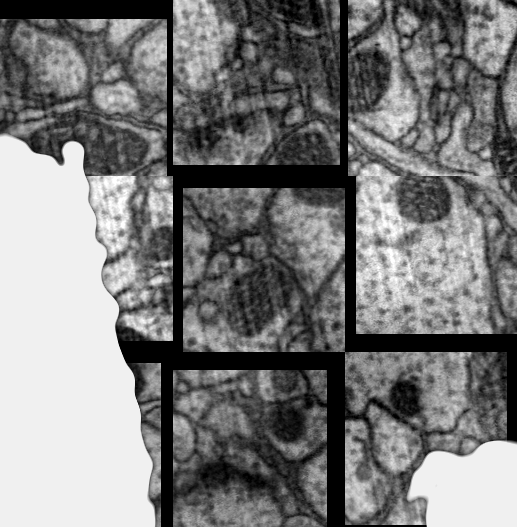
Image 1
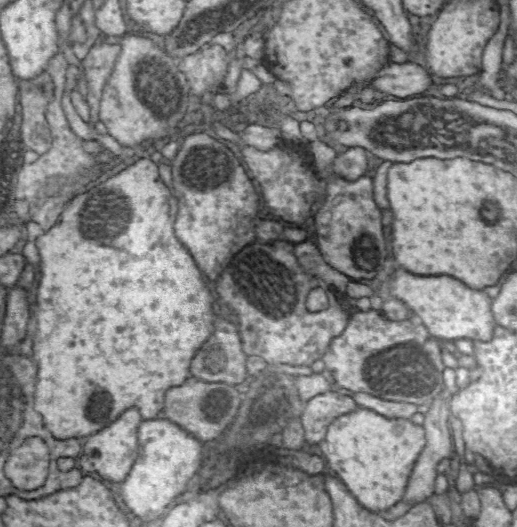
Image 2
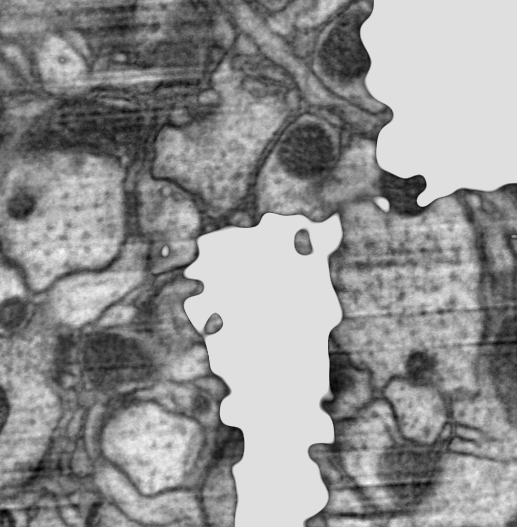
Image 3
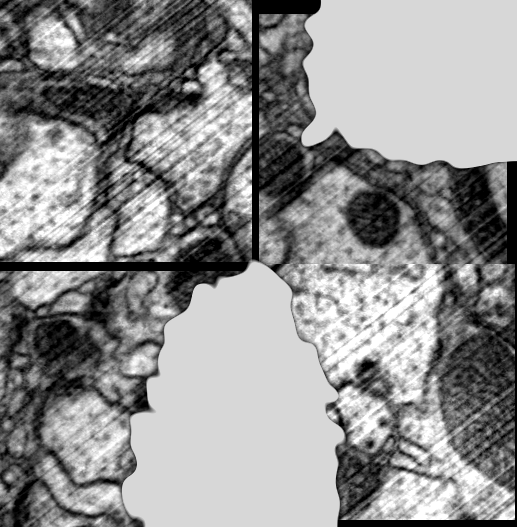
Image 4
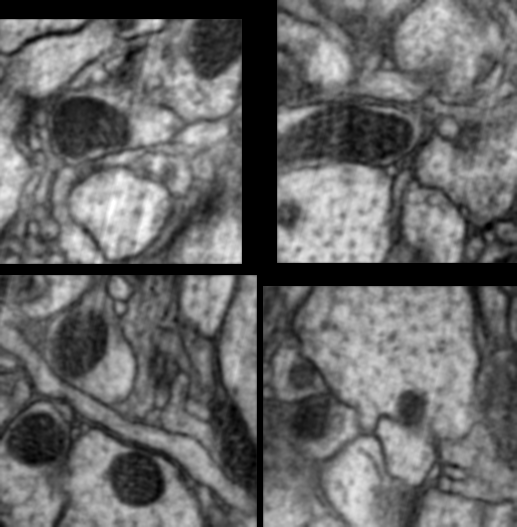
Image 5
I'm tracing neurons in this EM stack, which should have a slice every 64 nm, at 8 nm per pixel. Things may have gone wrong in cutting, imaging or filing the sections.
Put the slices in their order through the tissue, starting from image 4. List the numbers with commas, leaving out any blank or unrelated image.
4, 3, 5, 1, 2

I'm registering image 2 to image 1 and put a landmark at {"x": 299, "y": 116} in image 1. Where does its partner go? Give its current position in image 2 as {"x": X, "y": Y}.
{"x": 212, "y": 127}

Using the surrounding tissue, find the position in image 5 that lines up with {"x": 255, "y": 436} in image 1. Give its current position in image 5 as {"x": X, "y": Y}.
{"x": 274, "y": 437}

